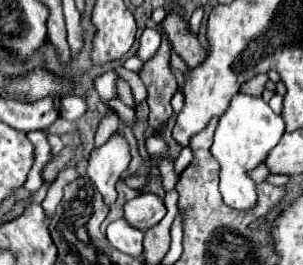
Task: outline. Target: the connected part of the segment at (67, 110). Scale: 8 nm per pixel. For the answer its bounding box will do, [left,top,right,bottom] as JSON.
[60,96,88,122]

